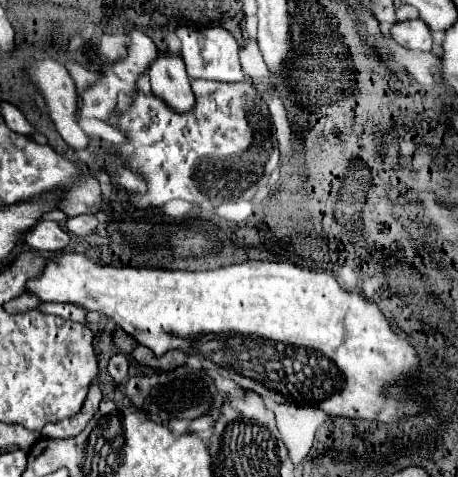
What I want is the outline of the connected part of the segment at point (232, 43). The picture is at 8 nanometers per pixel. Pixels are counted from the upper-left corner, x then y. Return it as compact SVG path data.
M179 27L177 37L181 41L181 59L187 65L191 79L211 79L211 81L243 81L241 63L239 63L239 45L235 37L223 27Z

